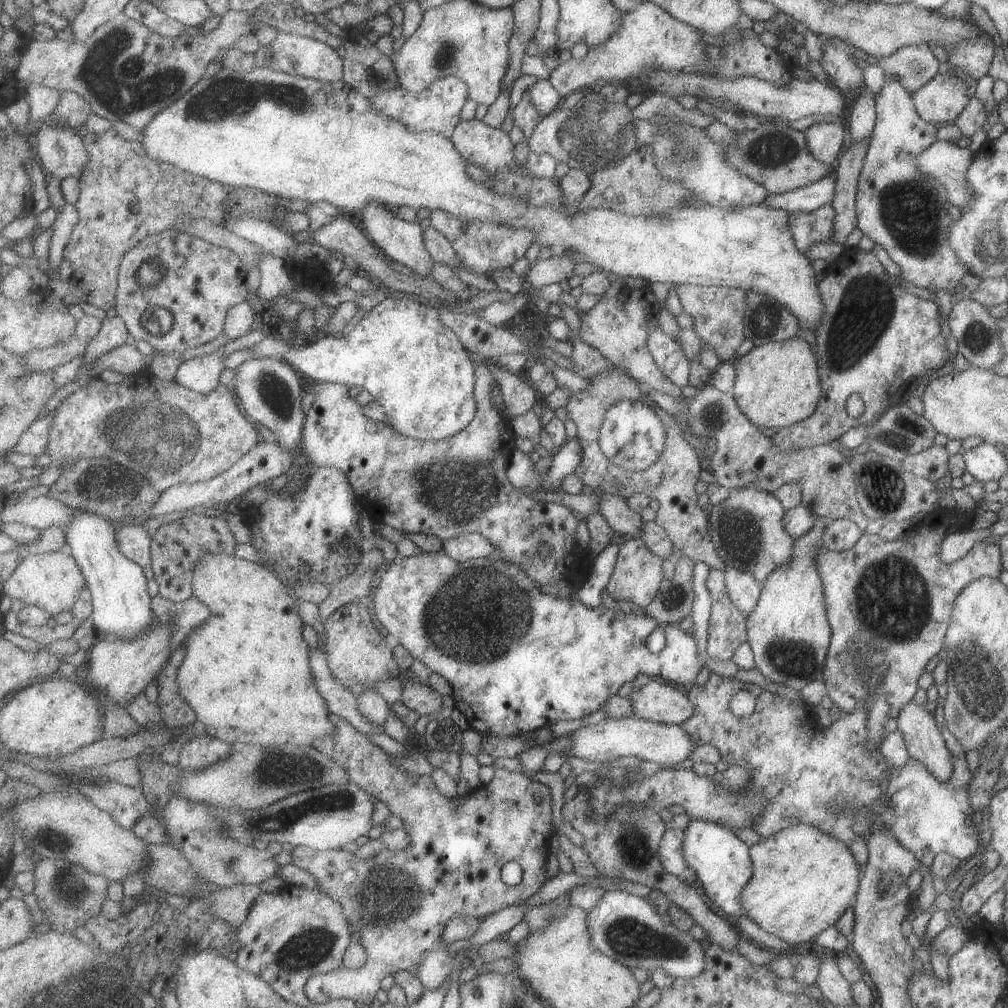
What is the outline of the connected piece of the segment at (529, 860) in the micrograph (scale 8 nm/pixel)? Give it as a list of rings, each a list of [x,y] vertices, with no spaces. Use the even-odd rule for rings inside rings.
[[[334,715],[333,720],[338,735],[318,740],[314,744],[315,748],[333,758],[338,765],[345,766],[355,784],[370,792],[377,801],[386,803],[394,815],[402,818],[405,828],[412,834],[413,846],[398,852],[384,848],[380,854],[368,860],[348,850],[318,851],[305,845],[296,846],[292,854],[293,863],[316,876],[321,888],[345,906],[353,935],[366,948],[369,958],[368,964],[362,969],[345,966],[332,973],[317,975],[310,980],[307,988],[309,998],[322,1005],[336,999],[352,999],[358,1006],[373,1005],[378,1001],[383,978],[403,970],[410,971],[414,967],[419,968],[421,982],[428,989],[436,991],[445,987],[446,983],[451,983],[456,960],[448,954],[449,945],[443,940],[443,935],[456,918],[464,916],[484,920],[510,906],[526,905],[549,882],[546,862],[550,858],[553,838],[557,835],[557,830],[552,826],[552,788],[532,780],[528,772],[510,772],[503,768],[496,770],[495,778],[489,785],[481,785],[465,796],[446,798],[432,776],[405,772],[397,758],[375,744],[370,735],[357,730],[340,716]],[[511,861],[519,863],[524,869],[524,880],[518,886],[508,886],[502,880],[502,868]]]

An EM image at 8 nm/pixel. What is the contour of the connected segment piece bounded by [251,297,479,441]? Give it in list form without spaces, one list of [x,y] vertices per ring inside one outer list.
[[[388,297],[374,307],[349,336],[325,335],[308,342],[300,349],[288,346],[283,339],[269,334],[260,344],[251,347],[258,358],[280,357],[289,361],[296,370],[304,372],[320,383],[339,383],[348,387],[360,386],[368,390],[375,401],[382,405],[386,422],[402,435],[422,441],[442,441],[466,431],[476,419],[477,368],[479,362],[466,349],[458,334],[441,320],[442,309],[422,304],[416,300]]]

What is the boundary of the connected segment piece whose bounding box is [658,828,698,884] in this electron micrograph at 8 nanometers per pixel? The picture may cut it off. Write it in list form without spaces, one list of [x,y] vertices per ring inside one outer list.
[[[667,829],[664,832],[658,855],[662,867],[681,881],[692,884],[698,880],[696,872],[686,863],[683,854],[684,829]]]

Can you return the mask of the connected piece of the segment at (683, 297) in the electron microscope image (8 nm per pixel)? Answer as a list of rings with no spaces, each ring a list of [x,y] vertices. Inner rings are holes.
[[[674,285],[683,310],[692,316],[694,331],[701,338],[702,346],[712,346],[720,362],[735,361],[738,357],[736,350],[745,340],[743,334],[743,319],[746,309],[746,292],[731,287],[718,287],[703,285]]]

